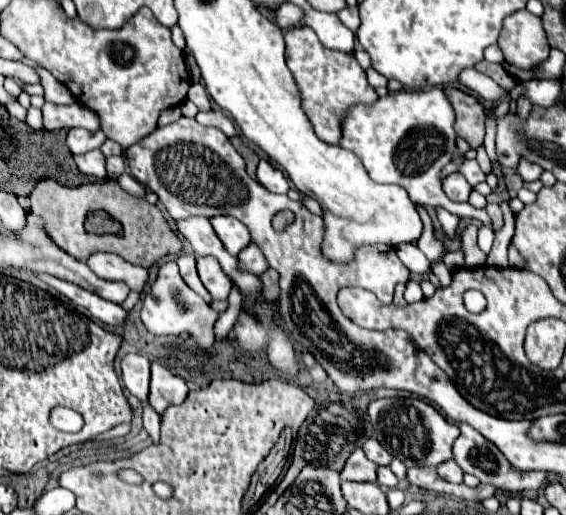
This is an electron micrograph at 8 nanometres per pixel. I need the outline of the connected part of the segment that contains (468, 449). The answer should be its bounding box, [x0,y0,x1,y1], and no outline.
[454,423,548,493]

